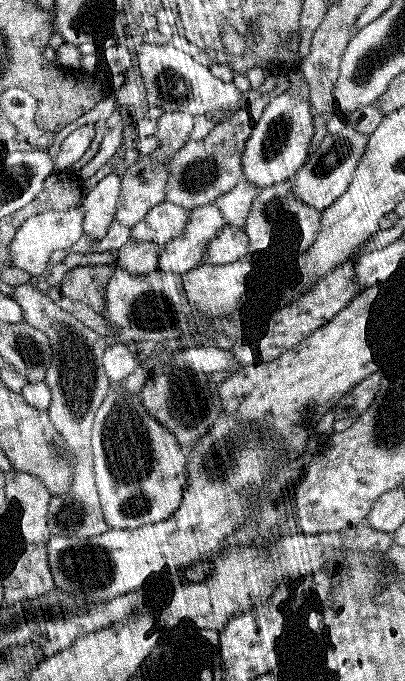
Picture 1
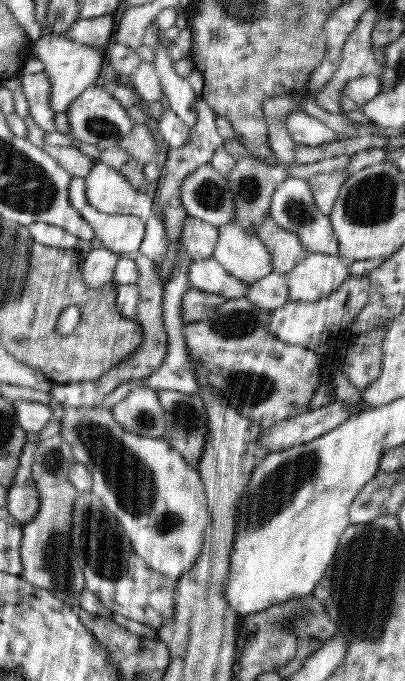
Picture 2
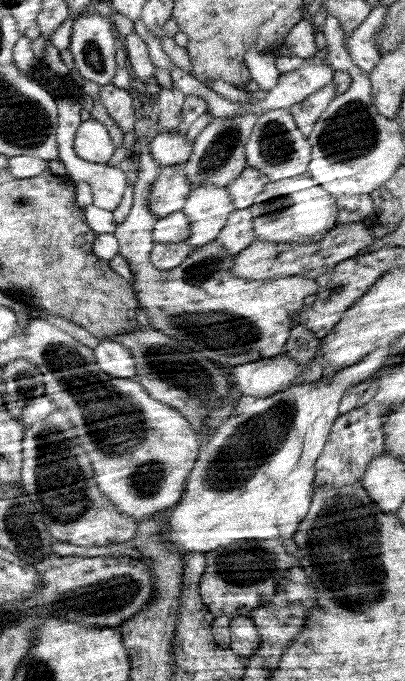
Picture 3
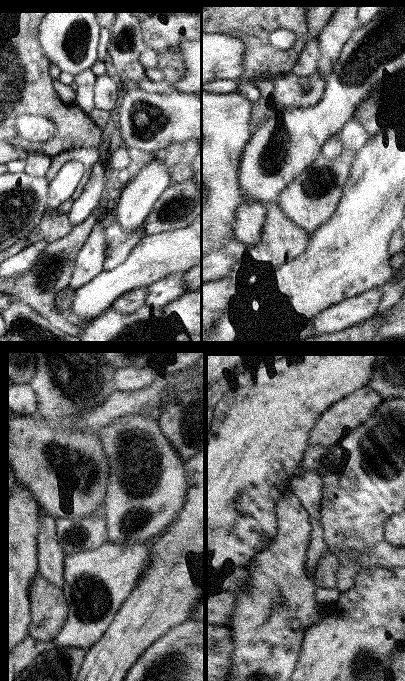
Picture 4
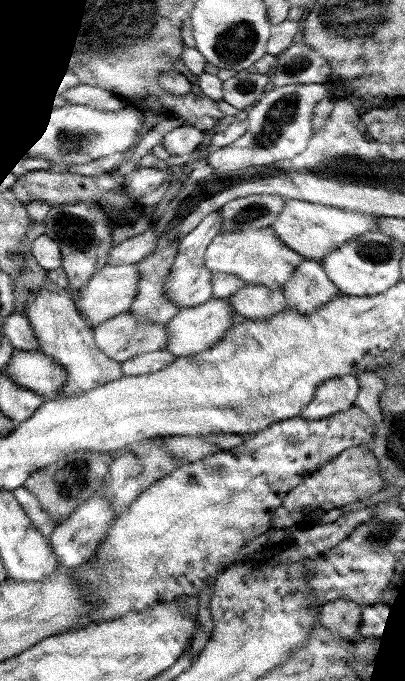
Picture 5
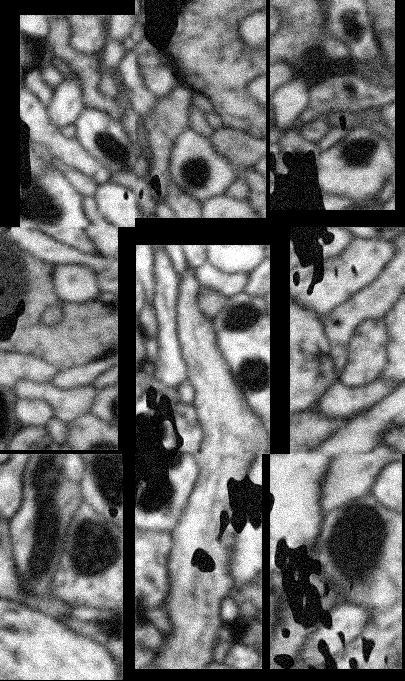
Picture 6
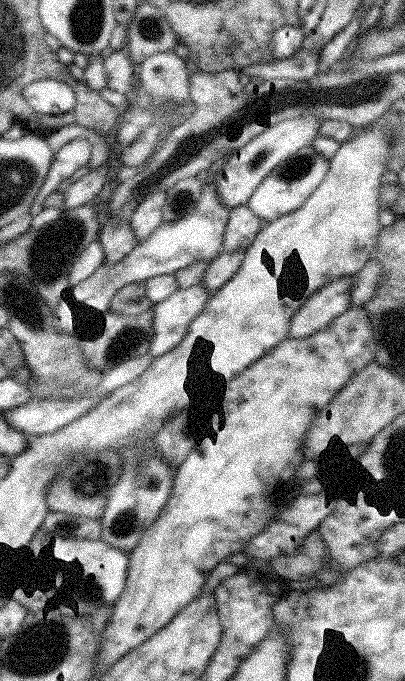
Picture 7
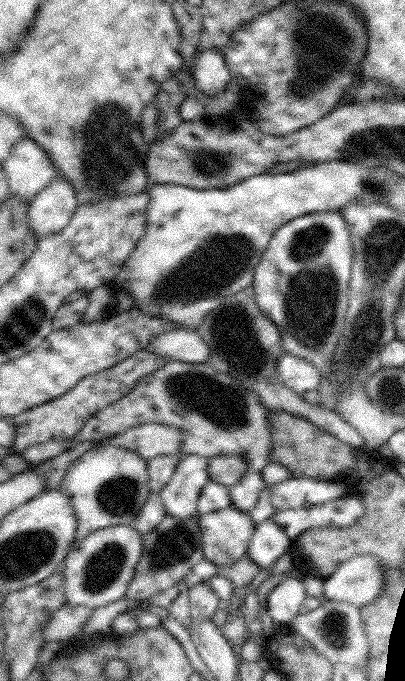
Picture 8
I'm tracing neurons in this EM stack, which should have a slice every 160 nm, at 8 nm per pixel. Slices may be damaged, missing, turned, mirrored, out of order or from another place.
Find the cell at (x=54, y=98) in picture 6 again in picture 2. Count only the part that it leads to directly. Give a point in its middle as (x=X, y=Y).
(x=71, y=68)

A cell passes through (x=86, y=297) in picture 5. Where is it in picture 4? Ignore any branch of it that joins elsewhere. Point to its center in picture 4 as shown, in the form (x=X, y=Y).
(x=150, y=121)

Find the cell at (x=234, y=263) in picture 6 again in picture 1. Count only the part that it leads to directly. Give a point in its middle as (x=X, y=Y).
(x=178, y=257)

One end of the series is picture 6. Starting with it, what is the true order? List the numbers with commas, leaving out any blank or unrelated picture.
6, 2, 3, 8, 1, 4, 7, 5

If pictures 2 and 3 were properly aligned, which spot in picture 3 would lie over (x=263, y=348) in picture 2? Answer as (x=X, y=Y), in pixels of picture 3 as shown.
(x=250, y=283)

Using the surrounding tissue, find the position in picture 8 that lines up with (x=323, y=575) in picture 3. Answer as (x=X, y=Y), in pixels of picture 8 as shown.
(x=139, y=139)

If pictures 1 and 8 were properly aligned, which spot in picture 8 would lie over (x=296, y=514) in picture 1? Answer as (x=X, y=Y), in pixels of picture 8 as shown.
(x=153, y=204)

